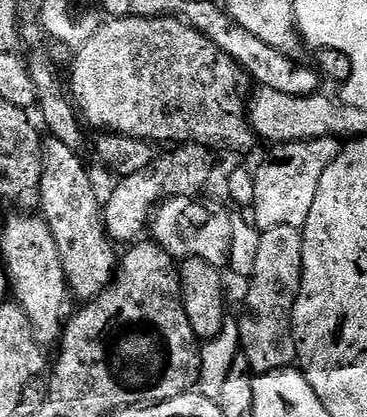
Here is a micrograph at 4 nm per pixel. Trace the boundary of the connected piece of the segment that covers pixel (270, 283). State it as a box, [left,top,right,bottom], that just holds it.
[238,224,303,374]

